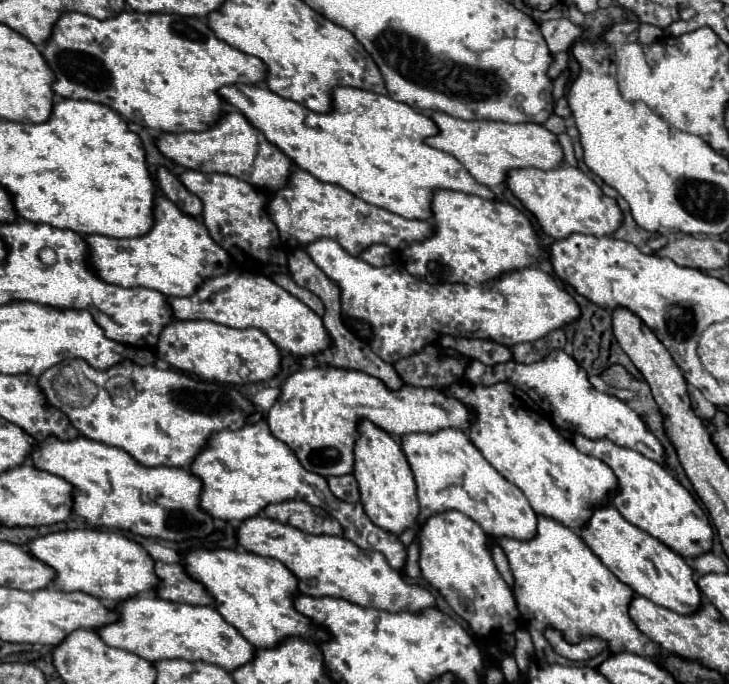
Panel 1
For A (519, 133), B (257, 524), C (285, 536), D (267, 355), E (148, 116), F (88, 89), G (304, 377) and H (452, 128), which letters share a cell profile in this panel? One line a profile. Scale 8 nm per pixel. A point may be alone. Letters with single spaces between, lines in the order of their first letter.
A H
B C
D
E F
G

